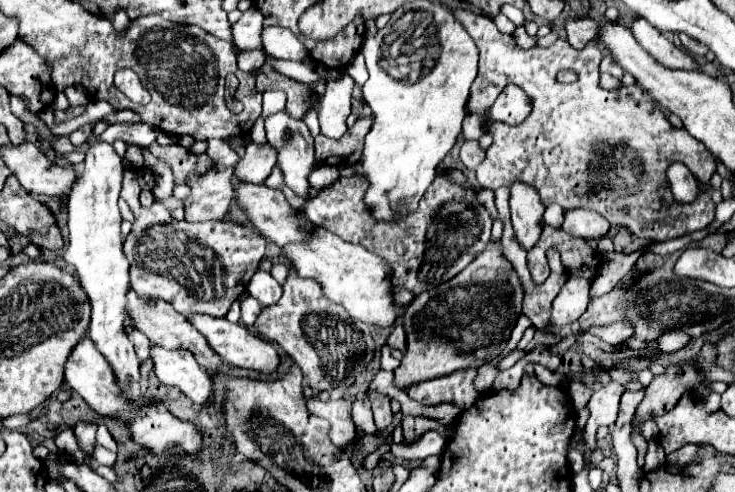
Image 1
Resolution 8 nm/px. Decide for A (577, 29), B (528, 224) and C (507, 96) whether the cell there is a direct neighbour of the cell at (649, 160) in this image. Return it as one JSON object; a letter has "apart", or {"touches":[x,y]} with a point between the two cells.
{"A":{"touches":[575,47]},"B":{"touches":[533,188]},"C":{"touches":[496,98]}}

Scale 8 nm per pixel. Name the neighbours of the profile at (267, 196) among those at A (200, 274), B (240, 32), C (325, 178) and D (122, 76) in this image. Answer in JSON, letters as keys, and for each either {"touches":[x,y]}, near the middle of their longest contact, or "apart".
{"A":{"touches":[257,232]},"B":"apart","C":"apart","D":"apart"}

